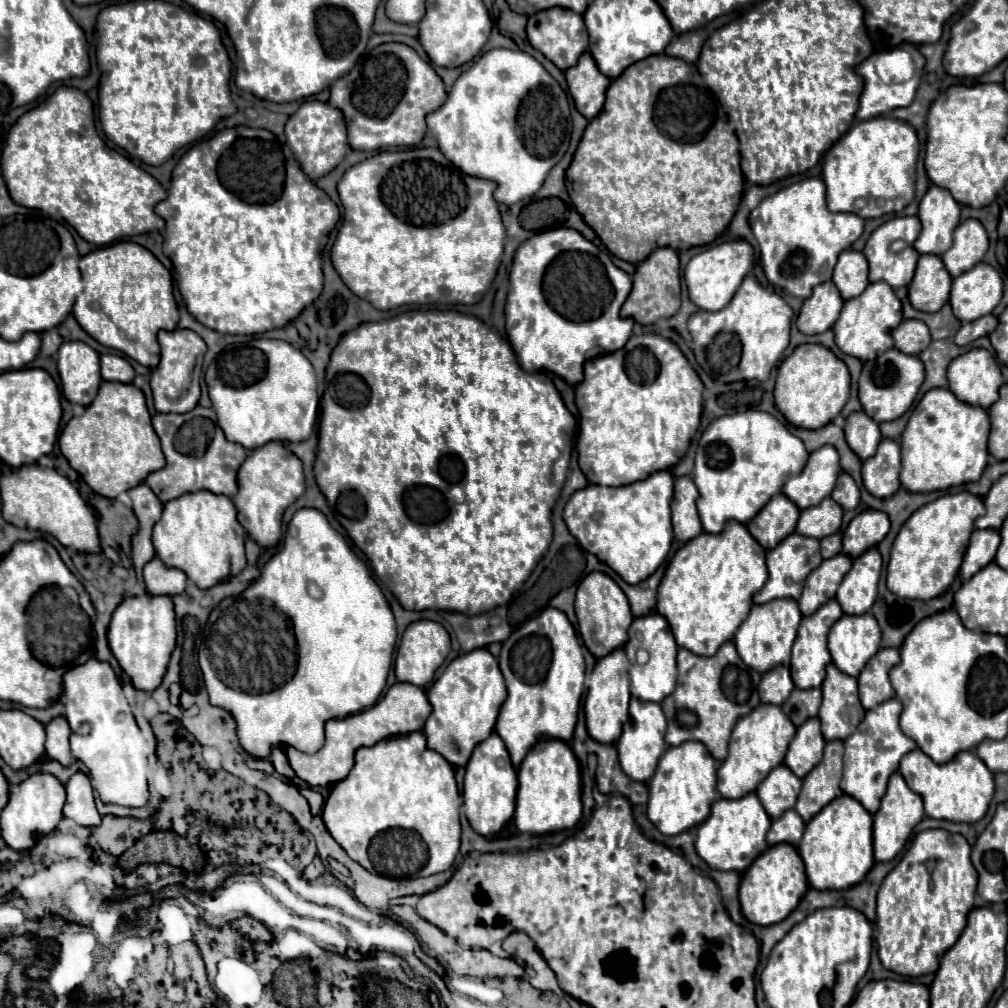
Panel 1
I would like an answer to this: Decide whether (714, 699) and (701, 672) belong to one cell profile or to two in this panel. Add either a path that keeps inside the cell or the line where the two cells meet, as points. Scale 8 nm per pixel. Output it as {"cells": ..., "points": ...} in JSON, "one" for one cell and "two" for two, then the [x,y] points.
{"cells":"one","points":[[707,684]]}

